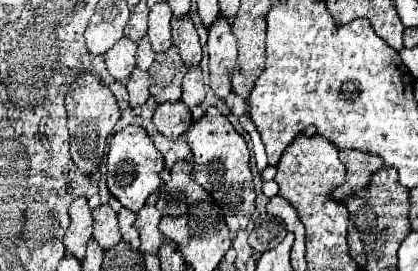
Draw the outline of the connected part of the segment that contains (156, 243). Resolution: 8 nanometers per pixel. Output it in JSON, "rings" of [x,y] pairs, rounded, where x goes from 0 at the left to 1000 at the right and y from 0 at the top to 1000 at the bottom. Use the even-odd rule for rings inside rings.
{"rings":[[[373,708],[354,723],[349,753],[340,775],[325,782],[325,841],[335,856],[335,923],[340,930],[364,930],[378,937],[378,915],[392,886],[392,871],[378,849],[378,819],[383,819],[383,782],[373,775]]]}

